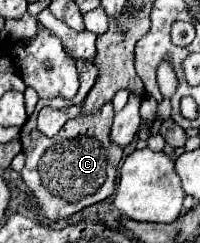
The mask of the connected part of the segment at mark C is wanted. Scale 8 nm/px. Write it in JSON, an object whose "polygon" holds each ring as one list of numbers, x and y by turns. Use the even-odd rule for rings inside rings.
{"polygon":[[77,60,77,68,79,68,79,78,81,78,81,88,79,88,77,96,67,102,65,100,39,100,33,118,29,118,25,122,25,126,21,128,21,144,23,144,23,154,27,158,25,168,21,170,21,178,27,184,27,188,33,192,43,216,53,222,73,216,75,212,111,196,115,190,117,164,123,158,121,146,115,146,115,158,113,158,113,142,109,138,109,130,113,124,113,104,111,102,107,102,101,108,101,128,91,128,89,116,83,116,83,120,85,120,85,142,83,144,57,144,63,140,77,138,77,134,83,130,63,128,55,138,47,138,35,128,35,124,37,124,35,116,43,106,71,106,71,104,81,106,83,104,87,92,93,88,93,84,97,80,97,68,93,62,85,62,85,60]]}

